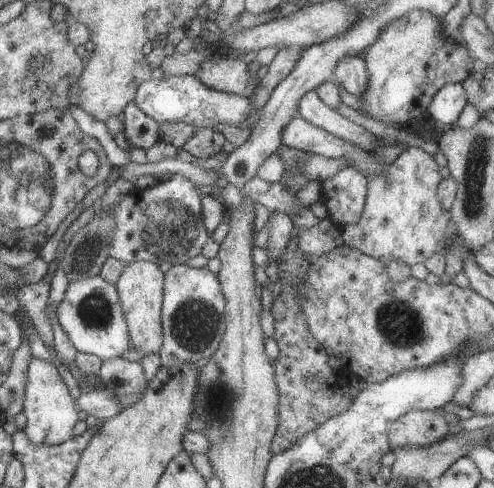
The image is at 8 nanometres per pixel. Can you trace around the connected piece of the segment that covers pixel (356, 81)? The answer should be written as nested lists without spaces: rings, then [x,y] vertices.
[[[344,55],[336,62],[333,76],[337,85],[356,97],[360,97],[368,85],[368,73],[362,55]]]

